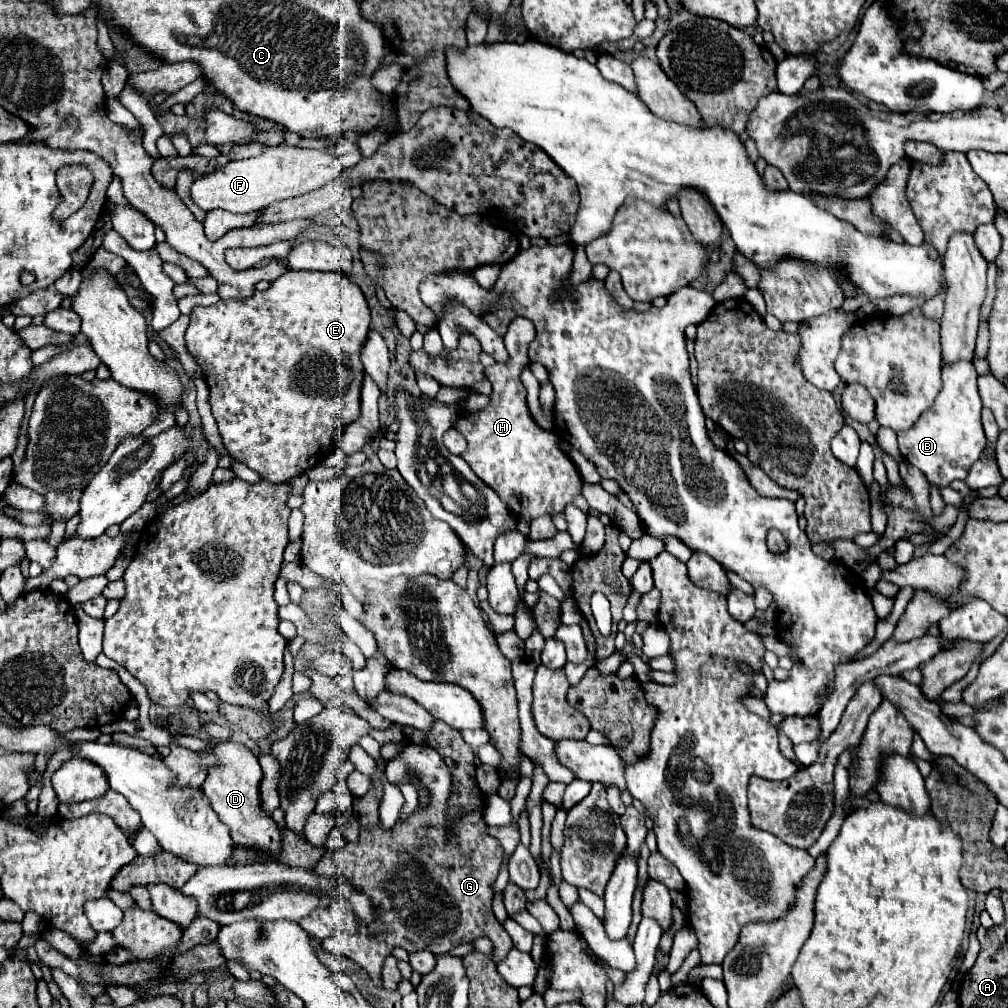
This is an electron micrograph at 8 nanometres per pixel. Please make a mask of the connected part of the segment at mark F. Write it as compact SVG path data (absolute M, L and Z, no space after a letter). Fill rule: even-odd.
M342 138L338 144L334 142L322 150L298 148L288 144L268 146L256 158L232 160L224 168L218 168L216 172L196 176L190 186L190 198L202 210L222 208L234 214L256 212L262 206L270 206L272 202L302 196L306 192L326 186L340 176L343 170L356 166L360 160L362 154L358 142L352 138Z

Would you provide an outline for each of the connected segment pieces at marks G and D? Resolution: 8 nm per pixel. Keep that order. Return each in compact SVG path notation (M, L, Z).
M408 744L402 754L386 764L386 778L394 786L418 780L428 792L428 802L410 816L398 818L396 826L384 828L380 822L360 828L356 842L346 842L340 850L326 850L314 872L326 878L342 878L362 890L374 906L374 922L358 922L358 916L346 902L334 902L338 930L322 942L334 956L346 956L360 964L380 982L380 968L394 944L412 950L448 952L474 938L488 937L494 945L492 960L500 962L514 947L513 942L492 910L493 884L502 868L504 848L498 838L488 834L482 810L462 812L448 838L448 796L454 780L442 756L430 746Z
M218 742L218 744L212 744L208 750L200 750L198 754L214 754L214 758L218 758L218 766L210 766L206 782L202 784L202 790L208 796L212 810L230 828L230 836L234 844L254 848L264 856L278 854L280 828L268 814L260 810L258 784L262 778L262 770L260 770L258 758L244 744L238 744L238 742Z

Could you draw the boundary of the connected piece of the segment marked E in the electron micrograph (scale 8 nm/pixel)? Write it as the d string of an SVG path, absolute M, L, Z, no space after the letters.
M286 270L278 280L270 284L268 290L256 292L254 296L246 300L220 300L214 306L194 306L190 314L190 326L186 330L186 348L192 356L196 356L204 368L206 368L206 384L210 388L210 406L212 406L212 416L218 422L218 432L222 436L222 442L228 450L228 454L258 472L264 480L268 482L288 482L290 478L306 472L308 468L316 466L320 460L324 460L332 448L338 442L340 430L346 428L350 422L358 418L358 406L360 406L360 384L362 384L362 374L364 366L360 362L360 348L366 340L368 334L368 324L370 324L370 310L364 300L362 290L358 284L354 284L346 274L338 272L312 272L312 270Z

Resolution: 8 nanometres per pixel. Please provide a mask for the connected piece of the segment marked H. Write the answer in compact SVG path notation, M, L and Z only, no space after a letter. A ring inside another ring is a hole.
M514 318L504 334L504 344L510 354L508 364L494 364L484 370L486 378L492 382L490 406L476 414L462 414L454 428L462 432L468 440L468 450L462 458L468 462L472 472L488 484L502 502L520 518L538 518L542 514L562 512L576 494L580 494L582 478L576 466L560 450L560 440L556 434L540 430L530 418L526 406L526 388L520 382L520 370L528 364L528 344L534 340L536 330L528 318Z

